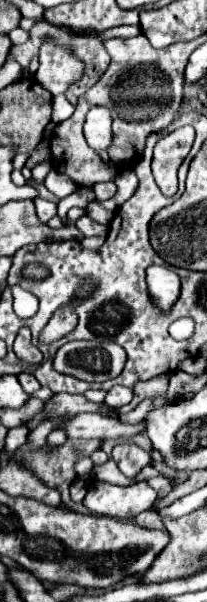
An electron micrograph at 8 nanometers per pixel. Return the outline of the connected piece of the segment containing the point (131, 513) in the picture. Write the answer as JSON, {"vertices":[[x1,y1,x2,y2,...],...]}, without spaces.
{"vertices":[[90,481,84,497,84,507,96,515,108,515,116,519,132,519,142,511,148,511,157,499,157,493,146,481,120,487,110,483]]}

